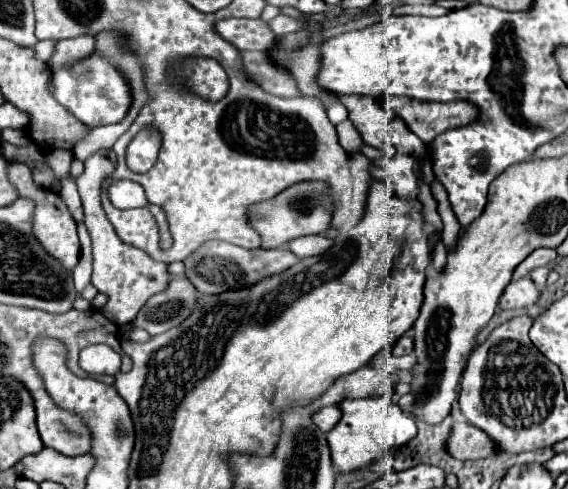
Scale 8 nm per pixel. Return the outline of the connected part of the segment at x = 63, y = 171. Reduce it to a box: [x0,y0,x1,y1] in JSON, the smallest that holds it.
[47,151,73,177]

